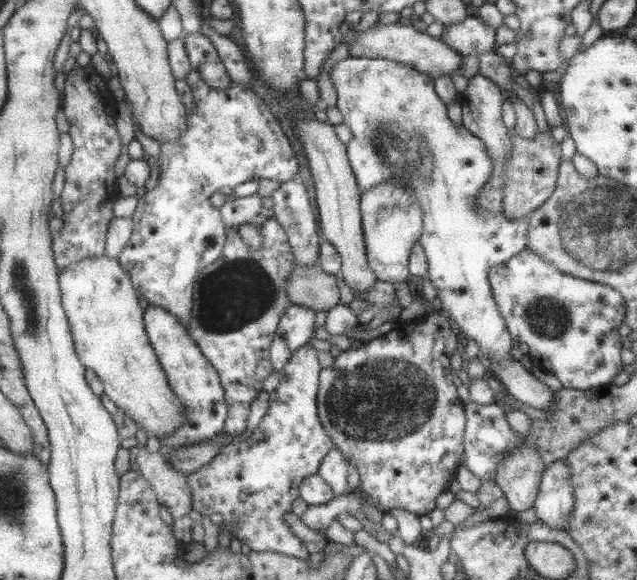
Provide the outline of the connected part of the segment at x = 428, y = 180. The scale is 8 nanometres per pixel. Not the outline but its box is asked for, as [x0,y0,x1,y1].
[328,56,528,364]

